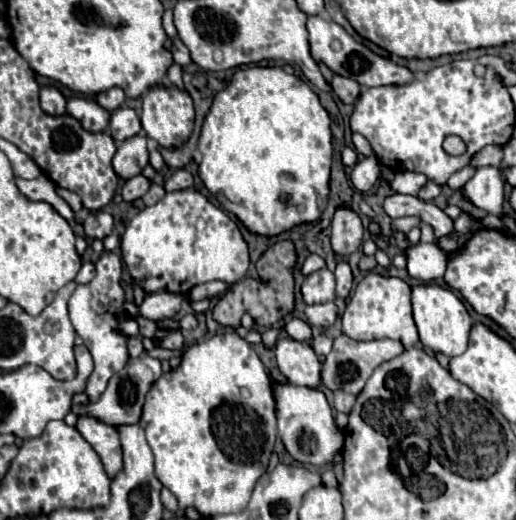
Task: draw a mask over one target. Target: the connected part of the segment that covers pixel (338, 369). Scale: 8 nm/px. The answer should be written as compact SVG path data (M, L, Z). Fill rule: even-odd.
M340 334L334 340L332 352L326 356L326 360L322 364L322 382L330 390L346 390L350 394L360 394L366 380L376 370L376 366L380 366L382 362L386 362L402 352L404 352L404 346L398 340L382 338L382 340L372 340L372 342L360 342L360 340L348 338L346 334Z

